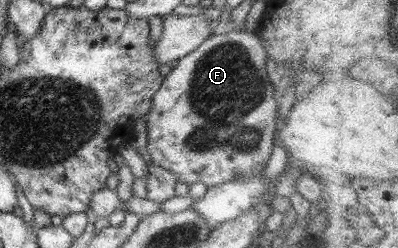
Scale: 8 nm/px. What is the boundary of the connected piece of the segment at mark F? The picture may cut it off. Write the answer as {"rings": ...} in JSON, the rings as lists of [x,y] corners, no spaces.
{"rings":[[[228,28],[226,33],[220,35],[210,33],[196,49],[177,60],[176,66],[163,78],[161,86],[154,92],[147,114],[144,115],[146,117],[146,130],[148,131],[146,150],[150,154],[151,163],[170,172],[174,176],[176,183],[188,185],[201,183],[206,187],[234,181],[246,182],[252,176],[262,175],[262,171],[266,168],[266,161],[268,161],[272,151],[273,133],[275,133],[276,126],[278,126],[278,120],[276,119],[278,95],[268,79],[266,61],[267,54],[256,32],[238,31],[232,28]]]}

